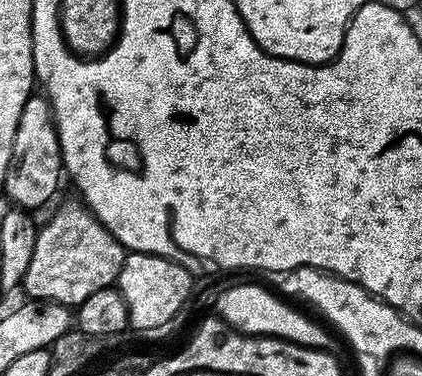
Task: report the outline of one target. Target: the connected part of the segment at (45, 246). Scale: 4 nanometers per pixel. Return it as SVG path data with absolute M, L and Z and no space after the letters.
M81 200L66 201L50 217L47 225L43 224L38 230L36 251L32 251L32 264L24 271L21 287L25 296L36 301L55 301L67 307L77 307L93 295L95 291L111 288L120 275L120 267L124 267L127 250L110 232L94 218L89 207Z

